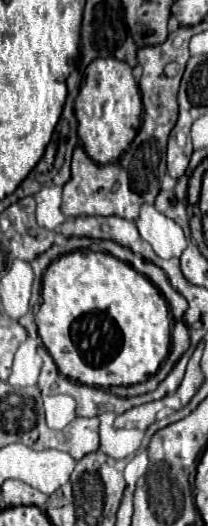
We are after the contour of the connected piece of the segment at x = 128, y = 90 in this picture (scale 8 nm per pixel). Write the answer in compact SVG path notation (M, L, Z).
M107 57L95 59L85 71L85 83L75 99L75 117L79 121L79 139L87 155L101 165L107 165L121 157L121 153L135 139L141 125L141 93L131 67L125 61Z

